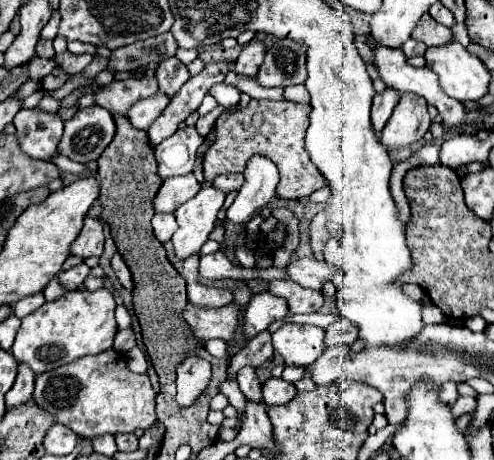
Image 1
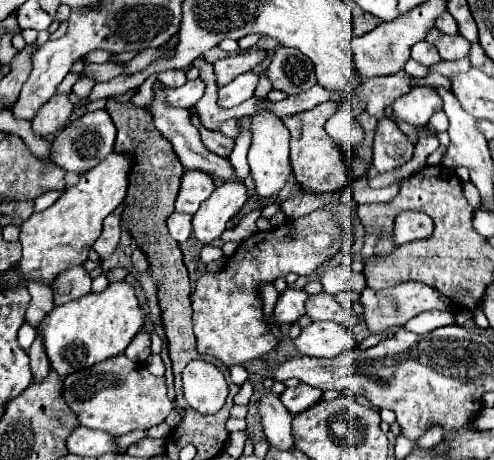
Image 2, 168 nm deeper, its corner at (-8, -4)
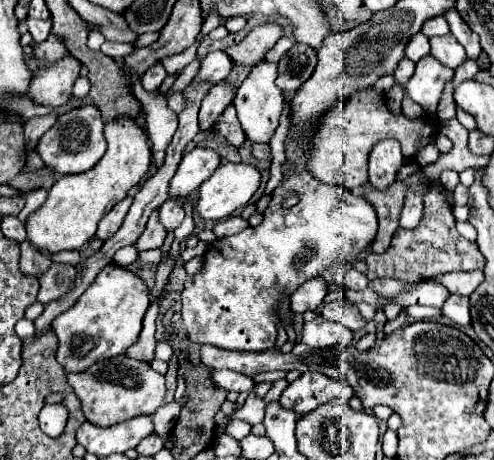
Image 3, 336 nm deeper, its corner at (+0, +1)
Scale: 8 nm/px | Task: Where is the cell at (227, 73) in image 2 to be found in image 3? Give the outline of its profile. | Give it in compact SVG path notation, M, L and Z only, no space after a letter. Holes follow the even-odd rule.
M260 24L256 26L240 44L228 48L226 52L232 54L236 64L258 64L264 60L266 52L284 36L284 28L280 24Z

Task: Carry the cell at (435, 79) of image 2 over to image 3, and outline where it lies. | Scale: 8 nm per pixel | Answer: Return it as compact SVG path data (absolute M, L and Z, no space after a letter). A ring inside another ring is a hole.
M451 80L445 86L436 110L436 116L439 120L447 120L456 117L456 103L453 94L454 84Z

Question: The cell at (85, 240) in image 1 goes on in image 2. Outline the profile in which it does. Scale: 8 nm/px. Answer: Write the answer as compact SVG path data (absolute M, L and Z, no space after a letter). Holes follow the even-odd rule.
M110 213L106 219L104 219L104 227L102 227L102 233L100 237L96 239L96 243L92 245L92 249L100 255L100 259L108 259L114 249L118 247L118 241L120 241L120 215L118 213Z

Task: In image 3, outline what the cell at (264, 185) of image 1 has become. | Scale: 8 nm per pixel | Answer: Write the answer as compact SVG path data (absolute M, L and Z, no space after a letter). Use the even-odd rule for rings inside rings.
M262 60L260 64L256 64L252 68L248 78L242 82L242 86L236 92L234 106L236 106L236 112L238 112L240 124L246 132L246 138L252 140L252 142L268 144L274 130L278 128L278 118L280 118L282 108L284 108L284 92L276 86L276 82L274 82L276 78L278 78L278 64Z

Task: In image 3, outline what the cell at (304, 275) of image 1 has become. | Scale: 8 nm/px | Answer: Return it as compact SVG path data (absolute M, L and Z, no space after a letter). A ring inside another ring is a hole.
M350 268L340 276L340 284L348 290L364 290L368 286L368 278L364 274L356 272L354 268Z

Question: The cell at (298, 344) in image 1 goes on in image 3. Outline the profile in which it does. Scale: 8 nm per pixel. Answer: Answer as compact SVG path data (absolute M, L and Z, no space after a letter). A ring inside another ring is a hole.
M316 318L304 324L302 342L312 348L328 348L328 346L350 346L352 330L342 324L336 324L326 318Z

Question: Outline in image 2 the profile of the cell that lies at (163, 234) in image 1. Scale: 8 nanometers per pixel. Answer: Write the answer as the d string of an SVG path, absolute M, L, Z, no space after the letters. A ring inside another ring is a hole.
M172 213L168 217L168 231L172 235L172 239L176 239L178 243L184 243L190 233L192 233L192 225L190 225L190 215L182 215L182 213Z

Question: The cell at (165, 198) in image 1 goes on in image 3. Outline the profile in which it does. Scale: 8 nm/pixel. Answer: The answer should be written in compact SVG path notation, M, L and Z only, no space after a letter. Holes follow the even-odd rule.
M196 146L192 152L186 152L176 170L176 176L170 182L170 196L172 198L190 196L194 190L200 188L204 180L208 180L214 174L218 166L220 156L210 148Z

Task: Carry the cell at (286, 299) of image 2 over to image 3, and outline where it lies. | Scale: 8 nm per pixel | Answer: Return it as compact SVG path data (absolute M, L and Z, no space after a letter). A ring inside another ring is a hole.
M324 278L308 280L290 296L290 308L294 314L302 314L306 310L316 310L322 304L326 294L328 294L328 282Z

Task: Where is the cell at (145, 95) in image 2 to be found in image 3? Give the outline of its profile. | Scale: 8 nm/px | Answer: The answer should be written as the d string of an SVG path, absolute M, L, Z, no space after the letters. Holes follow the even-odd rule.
M212 10L208 17L204 20L201 33L204 36L207 36L213 29L222 24L221 17L219 13L215 10Z

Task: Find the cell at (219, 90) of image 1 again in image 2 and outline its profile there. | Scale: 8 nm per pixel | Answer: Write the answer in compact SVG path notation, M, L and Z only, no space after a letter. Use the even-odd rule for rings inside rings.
M266 70L260 73L260 81L255 90L256 98L265 99L267 98L268 93L273 89L268 76L266 75Z

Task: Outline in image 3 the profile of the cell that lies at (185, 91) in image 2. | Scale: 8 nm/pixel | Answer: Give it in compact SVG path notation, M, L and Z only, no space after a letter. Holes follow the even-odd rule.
M222 50L210 52L210 54L204 58L204 62L202 62L202 68L200 68L198 76L194 78L194 82L196 82L196 80L220 82L220 80L224 80L224 78L230 74L232 66L234 66L232 58L230 58L228 54L224 54Z

